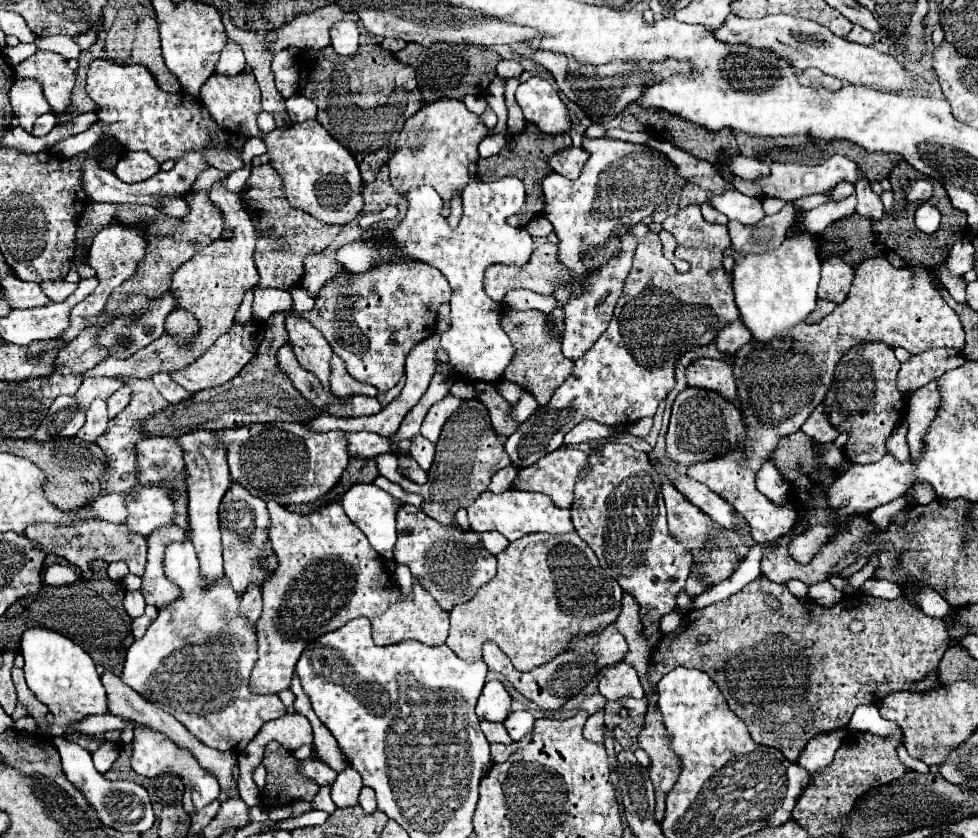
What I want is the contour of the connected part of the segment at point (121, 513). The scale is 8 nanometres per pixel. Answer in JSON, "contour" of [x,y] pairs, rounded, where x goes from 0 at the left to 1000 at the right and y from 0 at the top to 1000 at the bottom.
{"contour":[[[102,589],[92,606],[92,616],[117,625],[125,625],[125,618],[129,616],[129,606],[125,601],[123,589]]]}

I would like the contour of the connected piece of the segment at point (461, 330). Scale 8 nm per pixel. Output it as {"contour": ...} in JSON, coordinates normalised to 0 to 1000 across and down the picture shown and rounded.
{"contour":[[[515,210],[505,217],[481,212],[472,227],[474,255],[464,274],[452,255],[454,239],[442,222],[419,224],[413,236],[417,246],[415,258],[409,267],[399,272],[397,282],[352,291],[344,301],[344,310],[356,327],[374,327],[384,320],[389,310],[397,308],[421,308],[448,320],[462,344],[460,391],[450,406],[450,415],[458,422],[462,444],[472,453],[511,453],[528,418],[511,389],[513,363],[499,356],[493,332],[503,315],[534,320],[546,301],[546,284],[536,272],[524,272],[517,267],[517,260],[530,255],[538,241],[534,215],[526,210]]]}

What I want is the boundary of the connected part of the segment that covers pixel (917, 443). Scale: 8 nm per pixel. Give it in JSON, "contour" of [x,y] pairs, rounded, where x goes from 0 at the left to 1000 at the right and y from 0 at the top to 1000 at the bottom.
{"contour":[[[953,455],[938,465],[928,479],[928,532],[930,544],[941,547],[943,523],[947,518],[947,508],[955,501],[959,484],[959,456]]]}

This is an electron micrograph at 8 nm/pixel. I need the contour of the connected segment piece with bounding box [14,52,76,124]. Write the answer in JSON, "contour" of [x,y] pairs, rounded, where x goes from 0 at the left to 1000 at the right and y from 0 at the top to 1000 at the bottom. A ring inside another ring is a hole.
{"contour":[[[37,62],[29,72],[14,79],[18,95],[33,93],[41,98],[47,122],[59,141],[59,148],[70,148],[76,136],[72,134],[74,107],[78,88],[70,81],[70,72],[55,62]]]}

